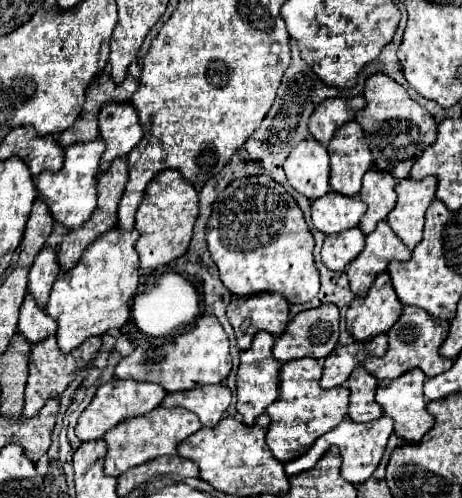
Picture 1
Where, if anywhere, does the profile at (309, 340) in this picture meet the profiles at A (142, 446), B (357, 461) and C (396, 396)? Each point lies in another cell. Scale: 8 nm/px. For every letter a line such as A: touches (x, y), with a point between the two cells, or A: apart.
A: apart
B: apart
C: apart

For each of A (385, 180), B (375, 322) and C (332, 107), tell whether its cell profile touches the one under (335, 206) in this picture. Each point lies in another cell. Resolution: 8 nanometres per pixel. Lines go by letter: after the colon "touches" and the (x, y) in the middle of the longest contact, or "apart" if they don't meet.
A: touches (365, 211)
B: apart
C: apart

